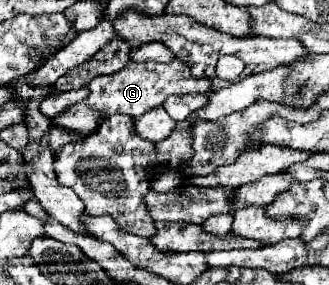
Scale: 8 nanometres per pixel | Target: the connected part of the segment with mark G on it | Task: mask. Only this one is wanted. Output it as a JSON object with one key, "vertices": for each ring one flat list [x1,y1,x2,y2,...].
{"vertices":[[173,58,167,64,161,62,127,62,119,74,107,74,103,78,95,78,89,82,89,96,75,106,69,106,63,114,51,120,53,126,65,128,69,132,89,136,97,130,101,118,109,118,111,114,127,114,137,118,151,108,157,108,171,94,203,94,211,90,211,82,207,78,195,78,191,70,187,70,187,62]]}

